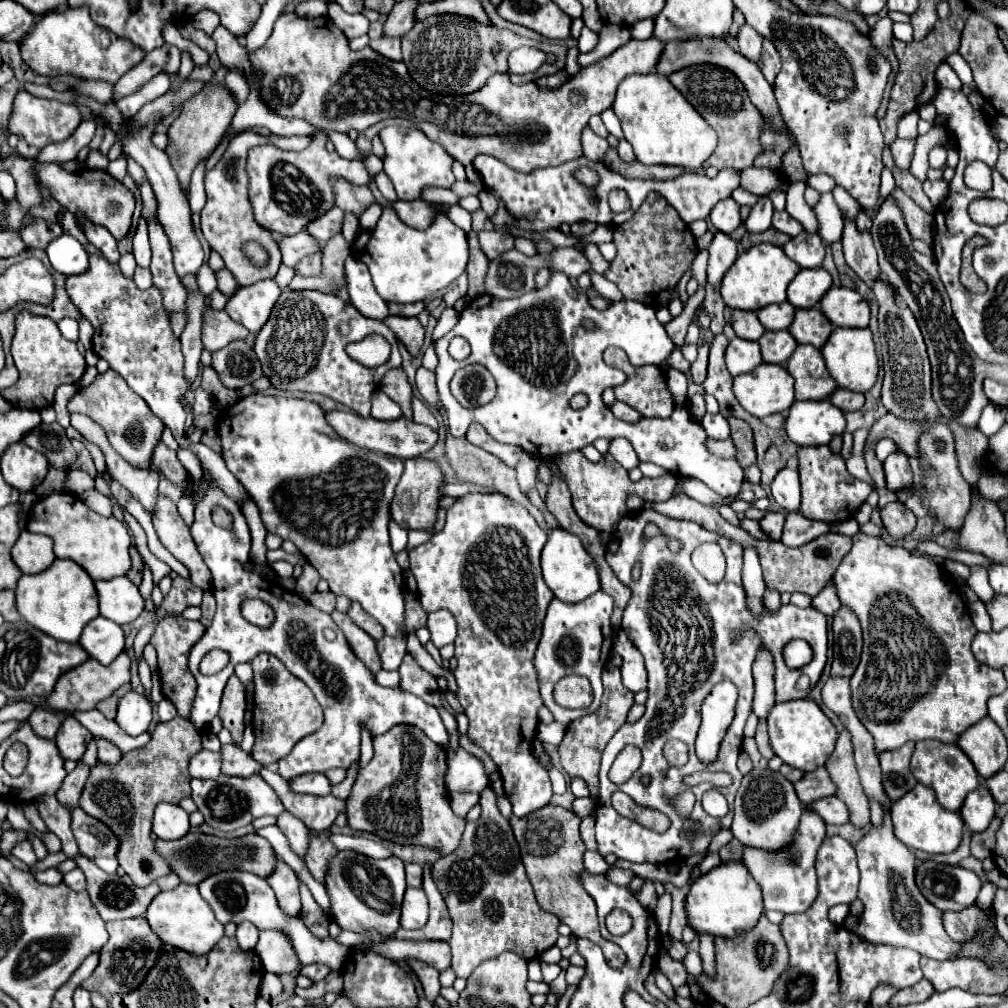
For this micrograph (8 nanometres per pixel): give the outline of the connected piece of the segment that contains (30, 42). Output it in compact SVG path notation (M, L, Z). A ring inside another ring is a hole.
M76 7L66 11L46 13L36 27L20 43L20 55L36 73L46 77L74 75L78 79L98 79L114 85L124 73L128 73L144 53L140 47L132 47L122 37L112 35L108 30L98 27L88 13L88 7ZM104 35L108 35L108 45L104 45Z

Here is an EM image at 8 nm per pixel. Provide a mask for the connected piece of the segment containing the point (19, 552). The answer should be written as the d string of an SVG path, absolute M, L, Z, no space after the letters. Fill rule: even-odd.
M22 531L20 539L12 547L12 559L22 573L40 573L56 559L52 551L52 539L48 535Z

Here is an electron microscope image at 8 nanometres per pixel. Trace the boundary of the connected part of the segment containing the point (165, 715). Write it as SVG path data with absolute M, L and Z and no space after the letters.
M166 698L162 699L160 703L157 704L158 715L160 721L166 722L172 720L177 715L177 710L172 702Z

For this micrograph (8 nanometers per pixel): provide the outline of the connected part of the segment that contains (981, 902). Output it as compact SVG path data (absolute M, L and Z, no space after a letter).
M988 881L988 883L982 887L982 891L980 891L980 895L978 895L978 901L976 901L975 904L978 905L980 909L988 910L990 905L992 905L994 895L996 895L996 893L994 893L996 889L998 889L998 887Z

